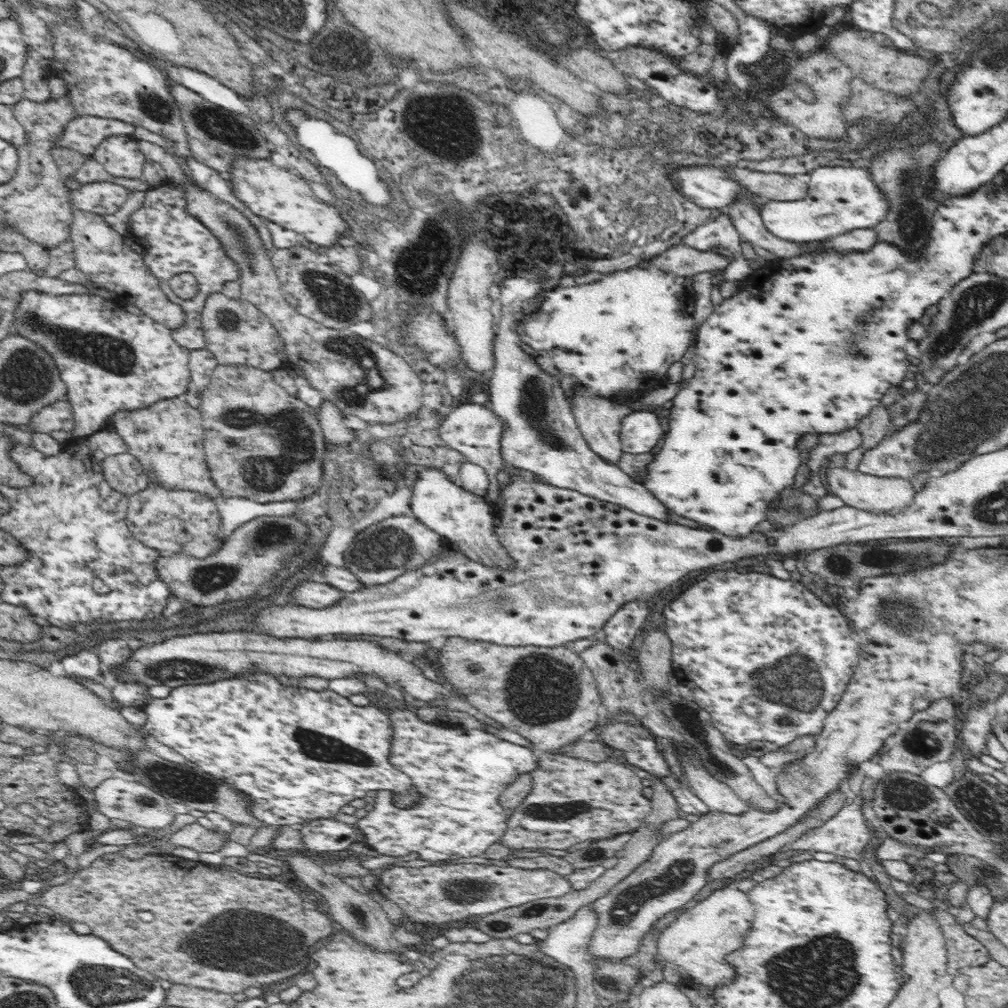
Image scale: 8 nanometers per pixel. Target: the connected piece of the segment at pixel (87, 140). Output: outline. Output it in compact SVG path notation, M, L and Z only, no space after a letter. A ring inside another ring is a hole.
M82 115L72 118L66 124L64 132L53 146L70 148L80 154L92 156L104 138L112 135L133 137L133 134L133 124L116 119Z

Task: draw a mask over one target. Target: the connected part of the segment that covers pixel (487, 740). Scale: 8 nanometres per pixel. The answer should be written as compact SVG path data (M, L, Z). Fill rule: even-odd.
M408 710L386 711L388 718L392 721L392 748L390 748L390 756L388 756L388 761L394 765L394 767L400 769L405 775L408 775L412 779L413 786L419 792L420 798L418 802L414 803L410 808L399 808L396 807L393 802L394 793L390 790L377 790L376 797L374 798L374 809L368 811L366 816L358 820L356 826L365 834L365 843L374 850L377 850L379 854L387 854L388 856L404 856L410 854L410 852L417 852L419 858L422 860L429 861L444 861L444 860L456 860L456 858L470 858L471 856L483 856L485 850L498 842L498 839L506 832L508 826L508 819L510 817L510 812L504 808L499 801L500 795L503 790L506 790L509 785L511 785L519 775L530 774L533 770L538 768L538 756L534 754L534 751L530 747L520 746L519 744L514 744L508 742L500 737L496 737L488 731L480 729L464 729L461 726L456 726L450 724L450 726L442 726L441 724L436 724L436 722L425 722L418 718L416 713Z

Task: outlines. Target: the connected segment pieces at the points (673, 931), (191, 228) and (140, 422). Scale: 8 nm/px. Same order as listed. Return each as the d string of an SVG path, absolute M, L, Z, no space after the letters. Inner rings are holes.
M734 886L716 890L708 898L702 900L684 912L684 916L678 916L678 920L670 922L670 926L660 930L658 938L658 954L664 958L664 964L672 964L672 968L679 968L684 975L691 975L694 985L700 988L708 988L712 993L714 988L720 988L720 984L728 984L736 978L734 967L725 959L736 950L742 949L745 934L752 926L755 918L755 909L750 898L744 892L738 892Z
M166 179L153 189L144 192L145 199L129 216L129 233L133 244L140 250L144 264L158 279L161 289L168 299L180 305L185 312L185 323L178 329L172 329L173 339L189 351L202 349L205 336L201 325L201 312L209 294L220 293L226 282L239 281L240 269L236 261L228 257L222 248L222 242L198 218L190 215L186 209L186 199L182 187L168 183ZM181 272L188 272L198 281L198 294L190 300L184 300L174 294L169 280Z
M175 397L160 400L140 410L116 412L109 424L114 426L120 439L126 443L127 452L140 461L146 475L150 476L150 484L156 484L168 490L199 492L200 494L207 494L212 499L224 498L222 491L213 482L209 466L206 463L203 417L199 410L188 405L184 398Z

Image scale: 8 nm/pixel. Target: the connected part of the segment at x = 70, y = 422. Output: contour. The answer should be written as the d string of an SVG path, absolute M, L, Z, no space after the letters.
M67 399L58 400L44 407L31 420L31 433L52 434L56 430L72 432L75 428L75 417L72 406Z

